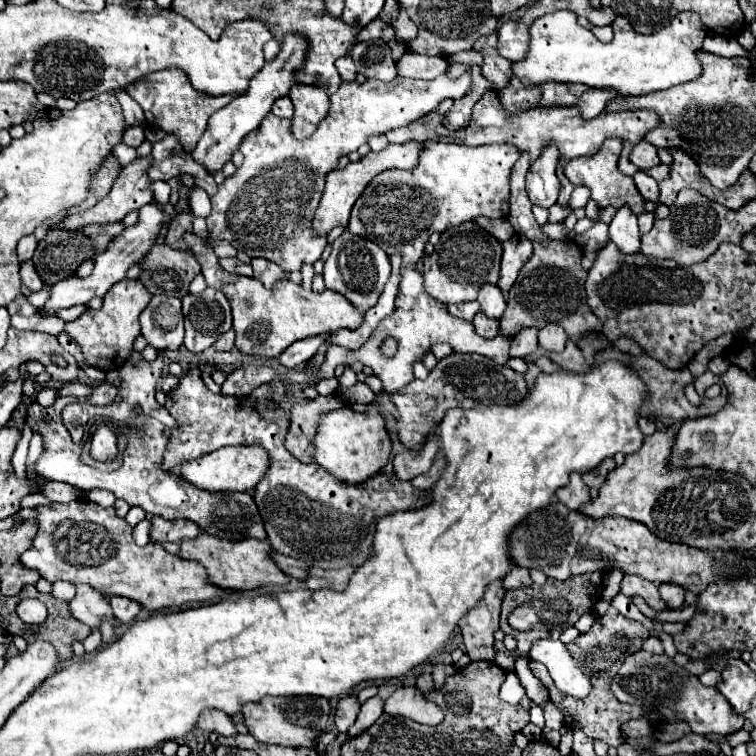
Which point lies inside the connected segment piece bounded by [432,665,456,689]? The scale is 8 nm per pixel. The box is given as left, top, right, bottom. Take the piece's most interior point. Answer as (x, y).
(442, 672)

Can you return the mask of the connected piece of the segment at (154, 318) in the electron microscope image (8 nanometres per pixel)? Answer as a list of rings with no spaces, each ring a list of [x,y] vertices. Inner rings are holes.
[[[154,295],[140,315],[140,325],[142,335],[154,349],[176,351],[184,341],[182,301],[176,297]]]

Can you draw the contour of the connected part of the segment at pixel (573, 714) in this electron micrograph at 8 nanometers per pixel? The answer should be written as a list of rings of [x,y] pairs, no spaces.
[[[530,661],[530,669],[532,673],[548,687],[550,691],[550,699],[552,703],[562,711],[564,715],[564,727],[568,731],[582,731],[586,733],[590,739],[602,739],[606,741],[608,745],[616,747],[618,743],[622,743],[622,735],[620,735],[620,725],[628,719],[638,719],[638,717],[648,717],[648,721],[654,721],[658,723],[660,717],[656,711],[650,711],[646,713],[644,709],[640,709],[638,705],[622,705],[618,703],[618,699],[610,693],[610,681],[612,681],[612,673],[610,671],[592,671],[592,691],[590,691],[590,697],[584,697],[584,699],[576,699],[576,697],[566,697],[566,693],[560,693],[554,683],[552,683],[552,678],[548,675],[548,669],[538,663],[538,661]]]

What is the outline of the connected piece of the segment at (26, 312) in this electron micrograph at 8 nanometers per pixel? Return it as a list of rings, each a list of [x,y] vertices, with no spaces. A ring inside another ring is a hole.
[[[20,294],[12,303],[10,303],[7,306],[7,310],[11,316],[18,314],[30,317],[37,313],[36,308],[28,302],[27,298],[23,294]]]

